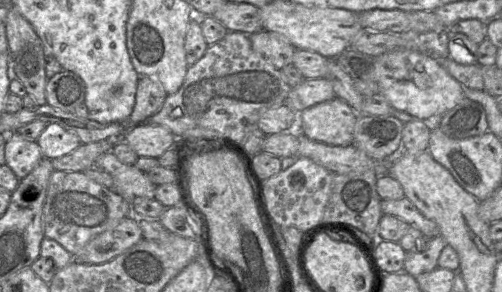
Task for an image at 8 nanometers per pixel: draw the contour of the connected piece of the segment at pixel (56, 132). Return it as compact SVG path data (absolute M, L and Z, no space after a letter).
M56 123L47 124L36 142L41 149L43 158L50 160L71 153L82 144L75 133Z

